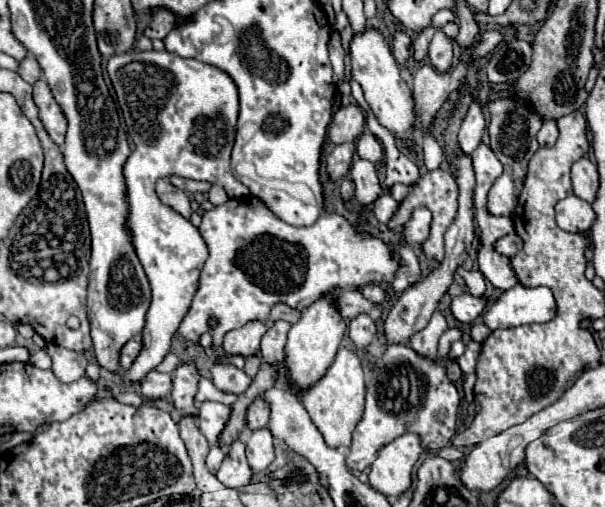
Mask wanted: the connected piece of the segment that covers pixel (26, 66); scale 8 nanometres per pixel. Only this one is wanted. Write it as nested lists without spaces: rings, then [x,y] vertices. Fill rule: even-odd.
[[[29,57],[29,59],[23,59],[23,61],[21,61],[19,75],[21,75],[29,85],[31,85],[31,83],[35,85],[37,79],[43,77],[43,69],[39,67],[39,63],[37,63],[33,57]]]

